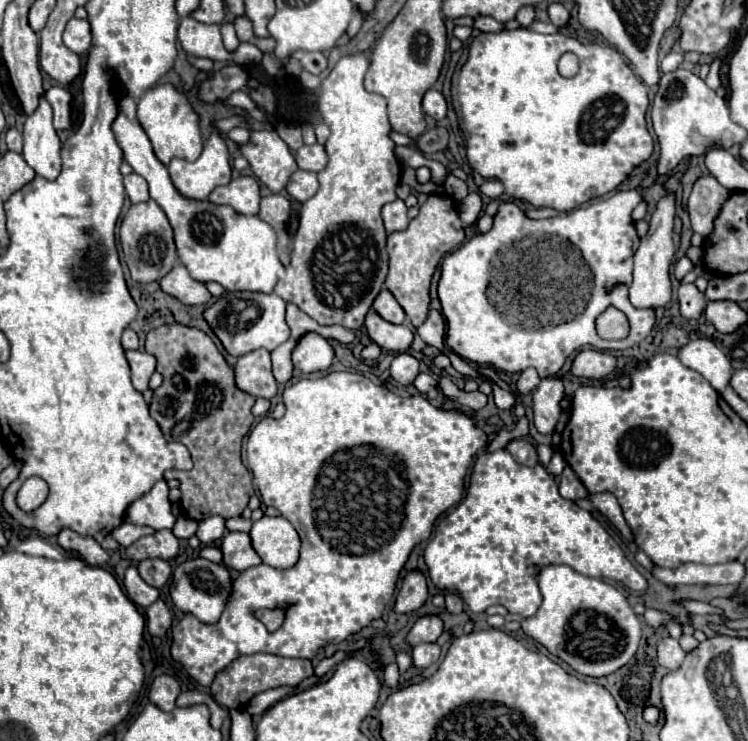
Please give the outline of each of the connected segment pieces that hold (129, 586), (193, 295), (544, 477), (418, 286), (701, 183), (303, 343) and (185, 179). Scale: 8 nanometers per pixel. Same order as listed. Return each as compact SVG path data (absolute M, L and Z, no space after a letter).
M129 566L127 572L125 572L125 590L127 590L127 596L137 604L137 606L151 606L157 598L159 598L159 590L149 586L147 582L143 582L139 578L139 572L135 566Z
M175 266L167 276L159 280L159 286L165 294L181 300L183 304L205 304L211 298L207 288L193 280L185 266Z
M507 450L481 452L477 456L471 470L467 494L455 510L447 512L437 522L433 538L425 548L425 564L429 568L429 578L433 580L433 584L441 592L459 592L473 612L485 612L489 606L501 604L511 614L521 614L525 618L533 616L543 602L537 574L545 566L565 564L585 576L623 582L631 590L643 592L647 588L643 574L625 558L619 544L587 510L559 496L555 480L541 464L533 468L517 464Z
M429 196L419 214L409 222L409 228L403 232L391 232L387 236L387 254L389 254L389 272L385 286L395 296L395 300L405 310L411 324L417 328L423 324L429 312L429 284L431 276L445 254L455 250L465 240L463 224L449 196Z
M699 178L691 190L687 210L691 218L693 232L707 238L707 234L713 230L713 218L719 214L719 206L723 204L723 198L727 198L727 188L719 186L715 178Z
M307 332L295 342L293 366L305 374L317 372L317 370L327 370L333 362L333 356L335 356L333 348L323 336L319 336L315 332Z
M213 132L207 140L203 154L195 162L173 158L167 166L173 186L191 200L207 200L213 188L231 180L229 152L223 138Z

